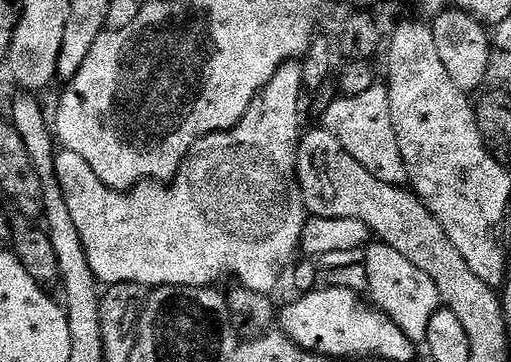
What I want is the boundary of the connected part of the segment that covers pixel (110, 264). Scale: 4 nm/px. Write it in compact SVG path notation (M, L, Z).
M300 63L284 64L273 75L271 82L267 82L264 90L254 98L247 114L243 114L243 118L236 126L225 132L212 132L210 136L204 136L203 139L195 142L195 146L187 154L187 158L182 162L180 170L170 184L142 182L128 192L117 192L114 188L109 188L103 182L99 182L99 178L95 178L95 170L91 170L91 166L87 166L87 162L83 162L83 158L79 158L79 154L64 150L58 151L56 153L57 161L55 162L57 181L63 190L63 198L67 201L67 210L75 221L75 230L79 230L79 238L83 242L87 262L91 262L91 270L95 270L98 281L105 286L119 282L135 282L136 284L144 284L150 290L163 288L166 284L208 288L216 285L218 283L216 280L221 275L225 275L234 276L237 279L236 283L247 290L273 294L273 291L277 288L277 283L281 280L281 275L285 272L285 267L287 267L287 272L290 265L294 263L293 255L298 255L301 247L301 235L307 219L303 194L297 181L297 143L303 135L301 128L303 108L302 105L300 108L299 105L293 104L293 92L302 91L302 88Z

